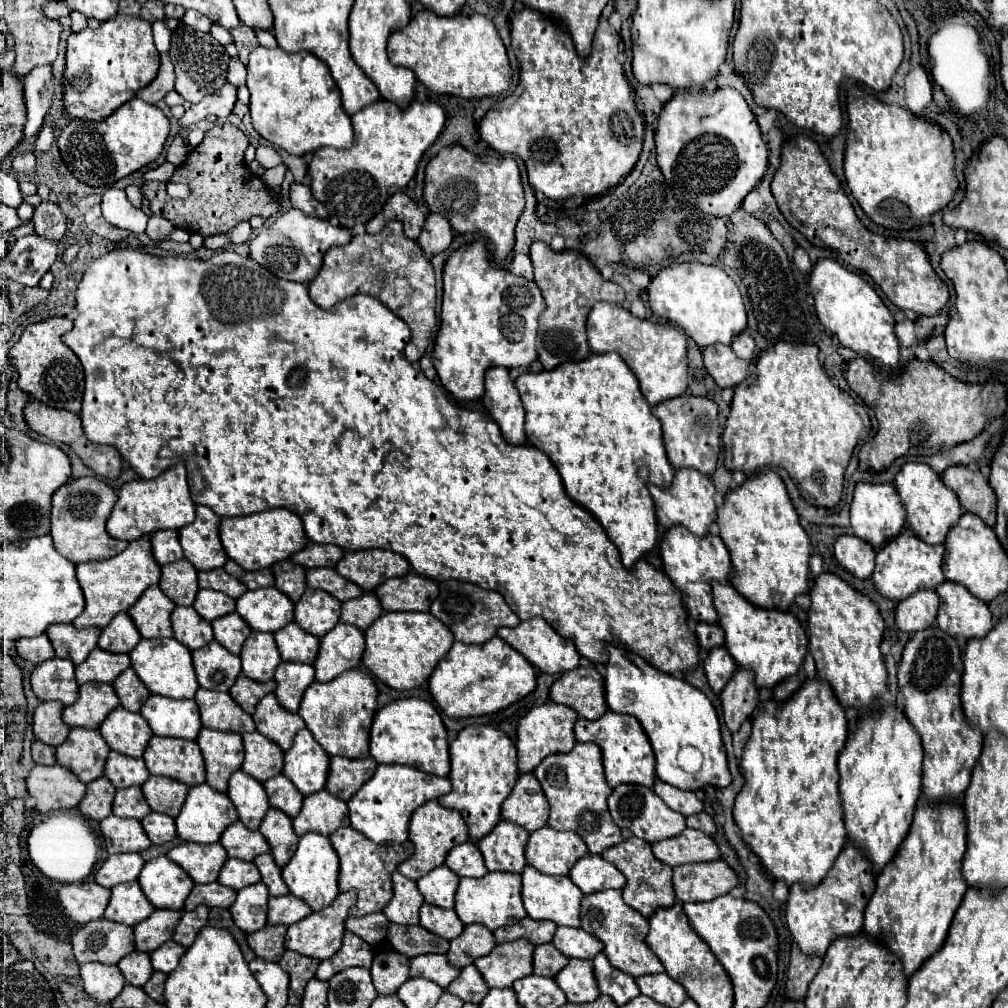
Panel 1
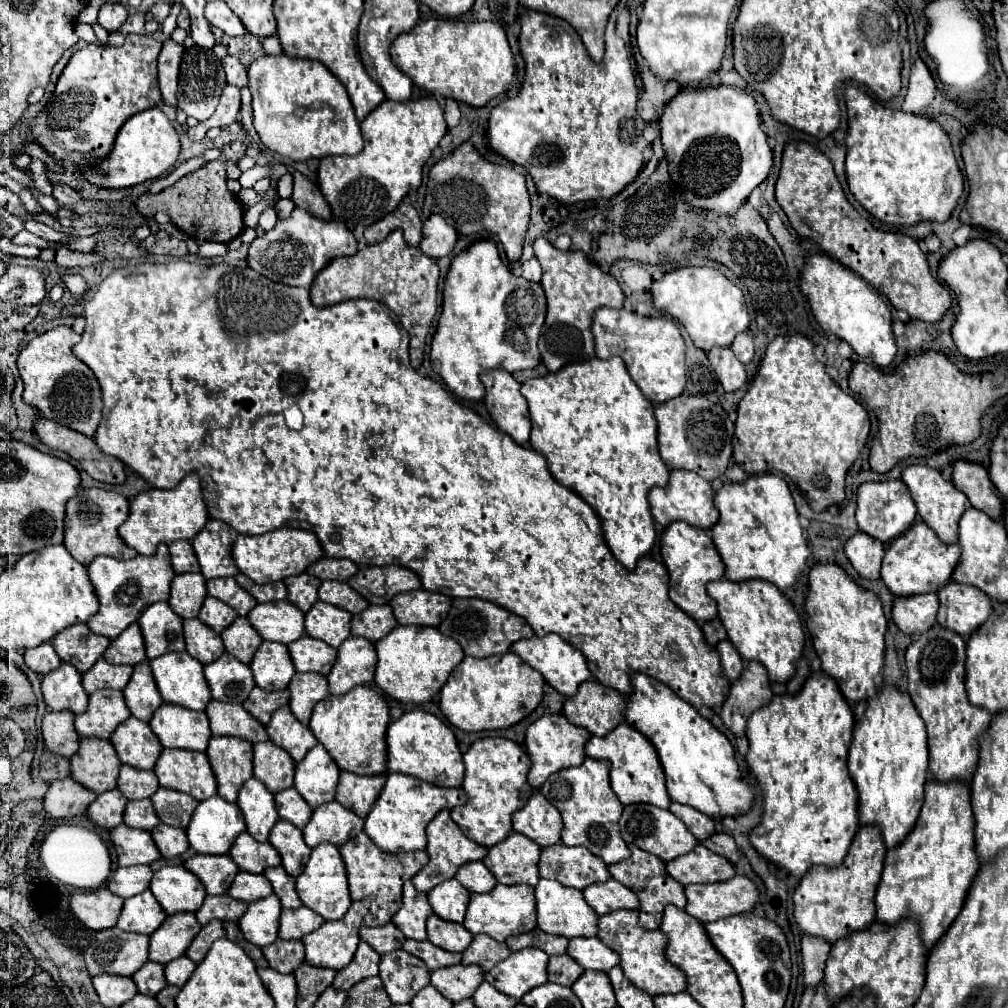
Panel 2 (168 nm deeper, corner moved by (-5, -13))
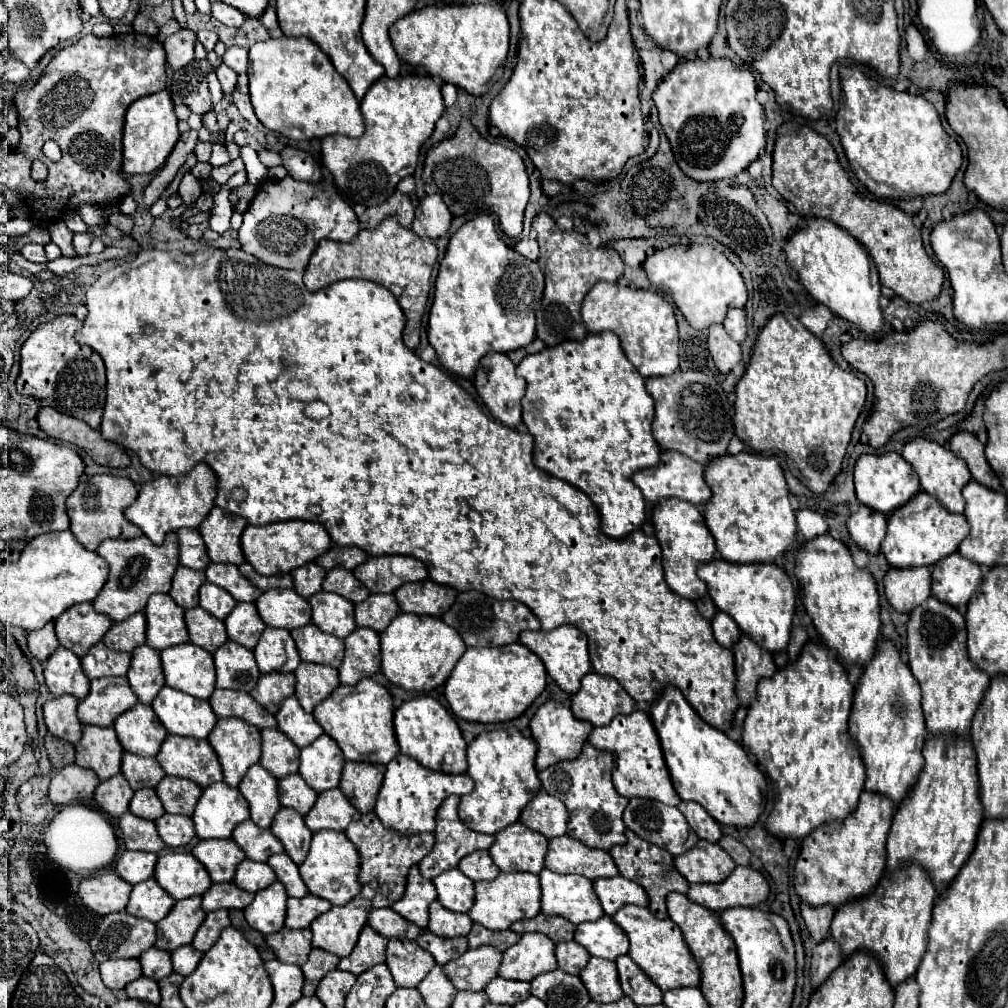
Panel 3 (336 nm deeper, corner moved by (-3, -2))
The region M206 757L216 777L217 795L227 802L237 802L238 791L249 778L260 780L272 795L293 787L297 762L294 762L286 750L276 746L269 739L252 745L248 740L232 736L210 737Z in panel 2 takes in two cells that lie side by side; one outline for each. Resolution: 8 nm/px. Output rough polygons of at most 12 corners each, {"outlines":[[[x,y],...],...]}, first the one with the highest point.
{"outlines":[[[210,737],[217,795],[236,803],[253,778],[253,745]],[[269,739],[253,744],[253,778],[272,795],[293,787],[296,764]]]}

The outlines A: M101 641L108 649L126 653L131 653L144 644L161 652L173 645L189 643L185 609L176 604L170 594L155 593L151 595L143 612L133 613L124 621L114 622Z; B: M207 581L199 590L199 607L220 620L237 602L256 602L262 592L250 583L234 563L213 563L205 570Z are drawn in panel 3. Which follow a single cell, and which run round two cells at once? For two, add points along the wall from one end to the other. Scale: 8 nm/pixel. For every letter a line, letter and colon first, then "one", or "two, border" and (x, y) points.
A: two, border (143, 612), (146, 619), (146, 643)
B: two, border (207, 580), (221, 586), (236, 602)

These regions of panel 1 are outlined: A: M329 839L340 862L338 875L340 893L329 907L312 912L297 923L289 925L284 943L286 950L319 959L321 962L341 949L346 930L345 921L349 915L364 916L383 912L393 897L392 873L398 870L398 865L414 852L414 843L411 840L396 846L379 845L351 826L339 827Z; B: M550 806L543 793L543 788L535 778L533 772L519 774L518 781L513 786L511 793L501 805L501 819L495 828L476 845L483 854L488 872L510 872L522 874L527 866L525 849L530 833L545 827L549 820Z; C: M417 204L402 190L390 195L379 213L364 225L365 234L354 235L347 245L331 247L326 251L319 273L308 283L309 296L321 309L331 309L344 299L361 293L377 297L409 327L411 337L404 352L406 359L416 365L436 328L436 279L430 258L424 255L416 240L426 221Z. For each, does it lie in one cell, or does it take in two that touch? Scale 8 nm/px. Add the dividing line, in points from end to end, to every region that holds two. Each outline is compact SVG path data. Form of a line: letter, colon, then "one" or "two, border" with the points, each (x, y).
A: two, border (340, 892), (350, 889), (355, 891), (355, 904), (349, 911), (349, 914)
B: two, border (501, 818), (522, 826), (529, 834)
C: two, border (366, 233), (379, 232), (390, 220), (397, 220), (402, 225), (403, 232), (415, 240)

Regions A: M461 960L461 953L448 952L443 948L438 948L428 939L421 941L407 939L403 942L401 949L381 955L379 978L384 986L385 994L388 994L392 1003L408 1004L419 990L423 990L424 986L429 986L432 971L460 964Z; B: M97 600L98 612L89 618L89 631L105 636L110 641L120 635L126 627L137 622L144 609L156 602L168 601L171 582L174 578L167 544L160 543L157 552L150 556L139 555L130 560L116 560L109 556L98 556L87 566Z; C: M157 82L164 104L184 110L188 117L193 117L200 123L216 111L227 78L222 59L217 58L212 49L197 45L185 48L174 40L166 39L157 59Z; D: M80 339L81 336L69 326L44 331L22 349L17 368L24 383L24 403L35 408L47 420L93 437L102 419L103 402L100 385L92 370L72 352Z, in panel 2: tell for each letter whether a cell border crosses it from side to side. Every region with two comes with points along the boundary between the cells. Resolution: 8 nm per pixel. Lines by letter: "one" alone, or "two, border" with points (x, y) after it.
A: two, border (401, 949), (415, 955), (431, 972)
B: one
C: two, border (185, 48), (178, 68), (176, 84), (177, 106)
D: one

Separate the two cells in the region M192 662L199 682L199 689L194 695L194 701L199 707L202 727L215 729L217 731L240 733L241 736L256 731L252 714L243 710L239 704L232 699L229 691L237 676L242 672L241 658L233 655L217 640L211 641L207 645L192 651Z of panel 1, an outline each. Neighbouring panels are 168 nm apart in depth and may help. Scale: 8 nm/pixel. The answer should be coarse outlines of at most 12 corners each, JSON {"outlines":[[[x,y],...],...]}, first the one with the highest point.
{"outlines":[[[217,640],[192,651],[203,689],[229,692],[241,658]],[[199,689],[194,695],[202,727],[256,731],[252,714],[229,692]]]}

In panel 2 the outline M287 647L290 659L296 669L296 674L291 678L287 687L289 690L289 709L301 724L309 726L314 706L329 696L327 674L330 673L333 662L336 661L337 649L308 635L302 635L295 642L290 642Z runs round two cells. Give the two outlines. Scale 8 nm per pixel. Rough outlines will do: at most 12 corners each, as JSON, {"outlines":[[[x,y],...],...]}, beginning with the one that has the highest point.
{"outlines":[[[308,635],[287,647],[296,673],[327,676],[337,649]],[[294,674],[289,709],[309,726],[316,703],[329,696],[327,676]]]}

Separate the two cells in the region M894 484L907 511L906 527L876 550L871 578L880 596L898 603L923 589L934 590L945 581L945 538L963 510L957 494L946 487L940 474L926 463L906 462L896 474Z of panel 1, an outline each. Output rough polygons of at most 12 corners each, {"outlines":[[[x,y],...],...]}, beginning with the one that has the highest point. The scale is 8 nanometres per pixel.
{"outlines":[[[906,462],[894,484],[906,527],[944,544],[963,512],[957,494],[923,462]],[[905,527],[876,550],[871,578],[898,603],[945,581],[944,544]]]}

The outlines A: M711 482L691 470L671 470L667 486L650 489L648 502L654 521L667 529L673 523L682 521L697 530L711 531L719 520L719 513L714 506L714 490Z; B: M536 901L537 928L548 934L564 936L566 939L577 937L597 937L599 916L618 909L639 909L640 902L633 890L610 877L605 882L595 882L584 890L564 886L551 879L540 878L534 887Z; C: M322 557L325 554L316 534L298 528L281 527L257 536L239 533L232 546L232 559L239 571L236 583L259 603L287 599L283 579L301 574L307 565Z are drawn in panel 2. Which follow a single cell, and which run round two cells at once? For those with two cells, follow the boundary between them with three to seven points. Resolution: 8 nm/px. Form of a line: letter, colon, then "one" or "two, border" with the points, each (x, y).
A: one
B: two, border (581, 890), (585, 901), (599, 915)
C: two, border (239, 573), (244, 573), (258, 584), (282, 581)

